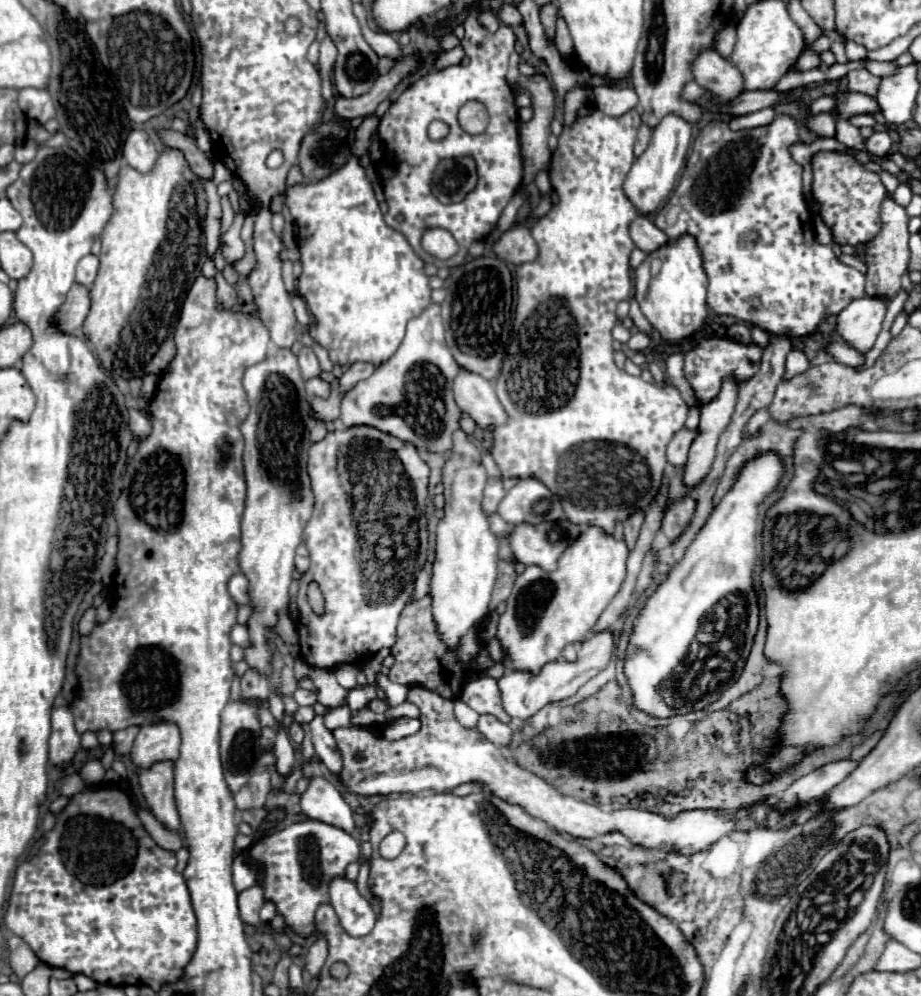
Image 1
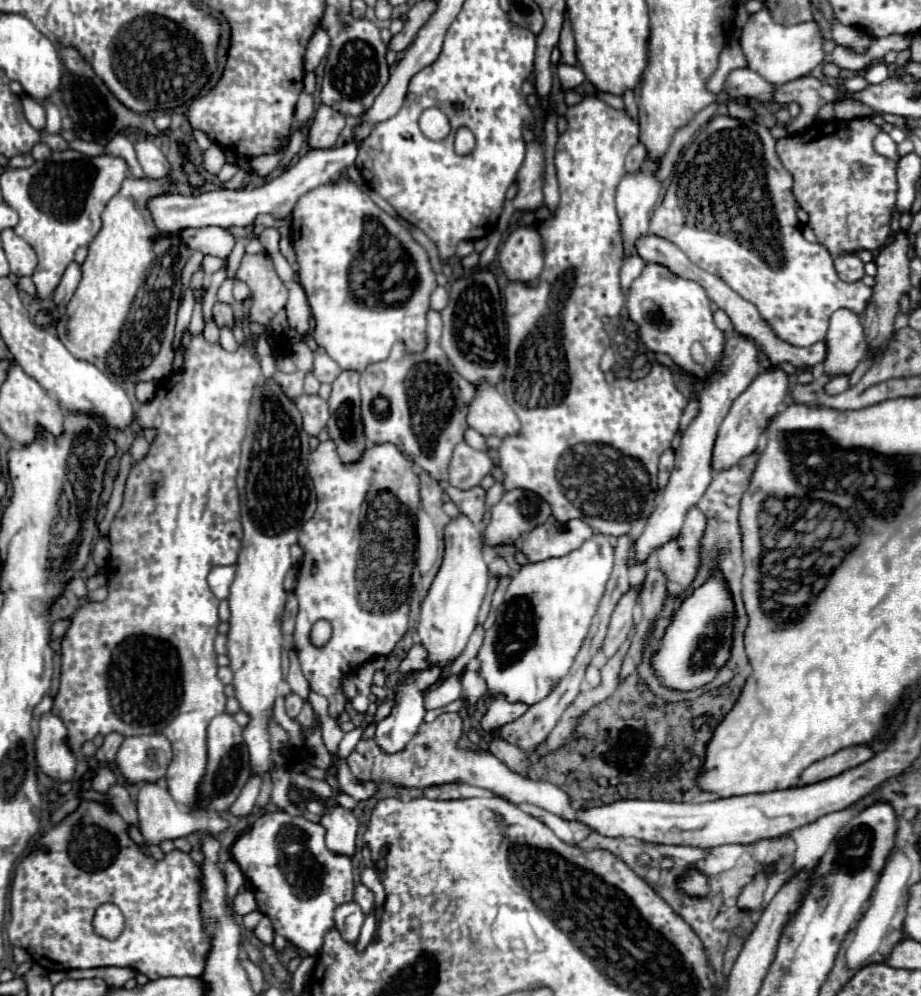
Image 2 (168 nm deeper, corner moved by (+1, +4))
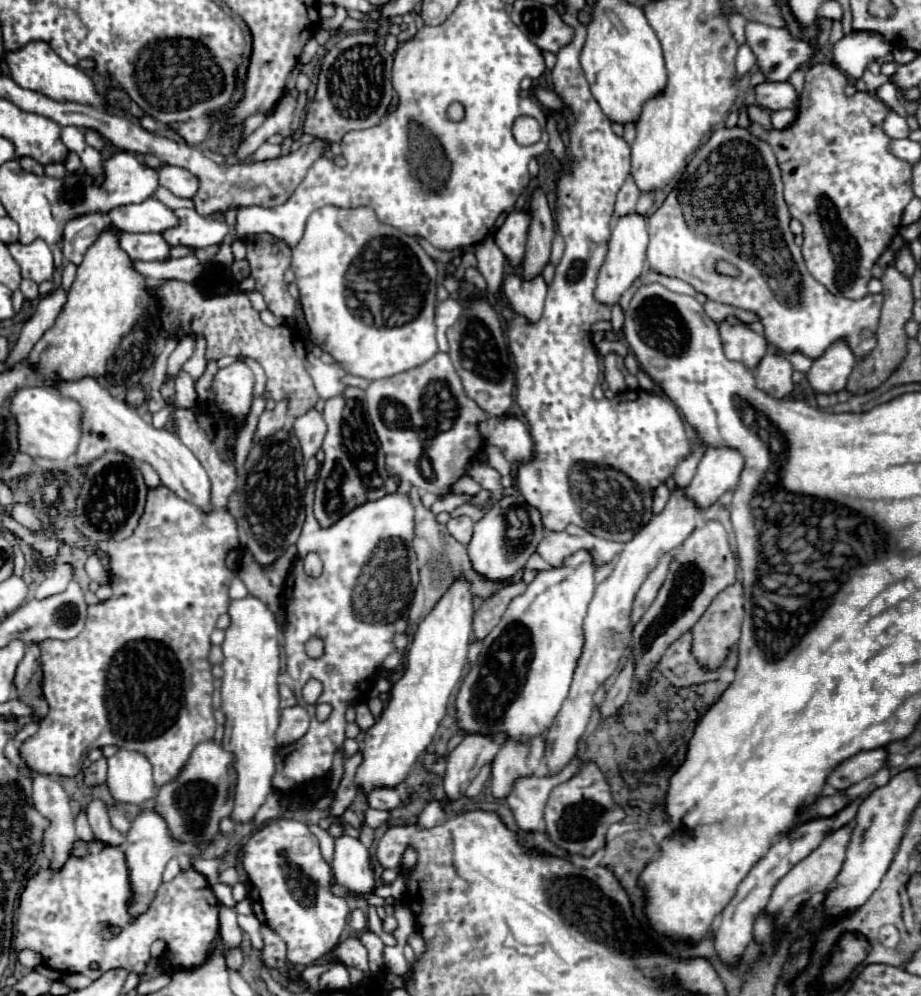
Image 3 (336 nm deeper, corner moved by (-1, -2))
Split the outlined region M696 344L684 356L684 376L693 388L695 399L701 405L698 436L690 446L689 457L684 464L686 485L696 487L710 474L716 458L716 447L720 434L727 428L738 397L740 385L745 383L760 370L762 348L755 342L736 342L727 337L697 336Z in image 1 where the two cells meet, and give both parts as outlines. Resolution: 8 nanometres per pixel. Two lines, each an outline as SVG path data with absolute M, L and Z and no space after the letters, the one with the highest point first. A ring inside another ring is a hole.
M697 336L696 344L684 356L684 376L693 388L695 399L700 405L717 398L726 379L736 379L737 383L745 383L760 370L762 348L755 342L736 342L727 337Z
M726 379L722 382L722 387L713 401L701 405L701 419L699 421L698 436L694 438L693 444L690 446L689 457L686 464L684 464L685 474L684 481L686 485L696 487L705 479L705 476L710 474L712 464L716 458L716 447L720 434L727 428L738 397L738 391L740 390L740 383L737 383L736 379Z

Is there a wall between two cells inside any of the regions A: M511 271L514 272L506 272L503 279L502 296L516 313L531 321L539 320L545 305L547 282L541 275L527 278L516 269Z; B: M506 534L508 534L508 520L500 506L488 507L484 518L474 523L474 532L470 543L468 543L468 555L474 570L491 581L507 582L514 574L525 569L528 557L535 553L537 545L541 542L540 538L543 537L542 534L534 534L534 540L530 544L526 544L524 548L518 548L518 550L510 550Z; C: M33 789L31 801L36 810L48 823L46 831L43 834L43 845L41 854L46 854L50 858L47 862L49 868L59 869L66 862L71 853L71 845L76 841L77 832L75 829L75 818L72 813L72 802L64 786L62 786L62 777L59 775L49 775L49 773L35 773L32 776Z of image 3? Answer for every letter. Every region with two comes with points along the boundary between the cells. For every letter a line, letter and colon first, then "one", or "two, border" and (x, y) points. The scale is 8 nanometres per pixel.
A: one
B: one
C: one

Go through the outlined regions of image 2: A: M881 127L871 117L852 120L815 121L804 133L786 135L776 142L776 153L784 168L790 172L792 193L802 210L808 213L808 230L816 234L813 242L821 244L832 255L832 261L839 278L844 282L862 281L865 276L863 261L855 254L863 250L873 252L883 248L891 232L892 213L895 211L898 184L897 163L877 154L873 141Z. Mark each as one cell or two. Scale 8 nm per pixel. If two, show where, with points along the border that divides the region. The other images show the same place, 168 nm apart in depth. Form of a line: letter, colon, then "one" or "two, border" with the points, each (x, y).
A: one

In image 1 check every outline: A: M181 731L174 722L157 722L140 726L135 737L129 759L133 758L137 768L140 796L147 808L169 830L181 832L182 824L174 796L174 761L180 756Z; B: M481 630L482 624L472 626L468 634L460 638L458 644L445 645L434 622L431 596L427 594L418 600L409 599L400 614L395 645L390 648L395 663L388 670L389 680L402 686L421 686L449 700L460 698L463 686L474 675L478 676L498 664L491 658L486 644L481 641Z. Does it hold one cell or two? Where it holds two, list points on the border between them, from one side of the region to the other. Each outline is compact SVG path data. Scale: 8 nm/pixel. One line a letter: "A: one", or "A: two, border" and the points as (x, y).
A: two, border (173, 761), (171, 759), (158, 759), (146, 767), (137, 768)
B: one

